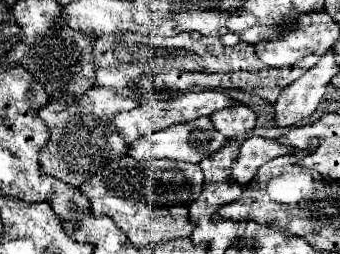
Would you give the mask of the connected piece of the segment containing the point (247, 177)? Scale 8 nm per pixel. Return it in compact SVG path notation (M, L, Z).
M250 136L240 146L240 154L236 156L234 166L230 170L230 180L240 182L242 186L248 186L254 180L256 170L259 170L262 164L286 154L294 154L294 148L278 144L276 140Z

